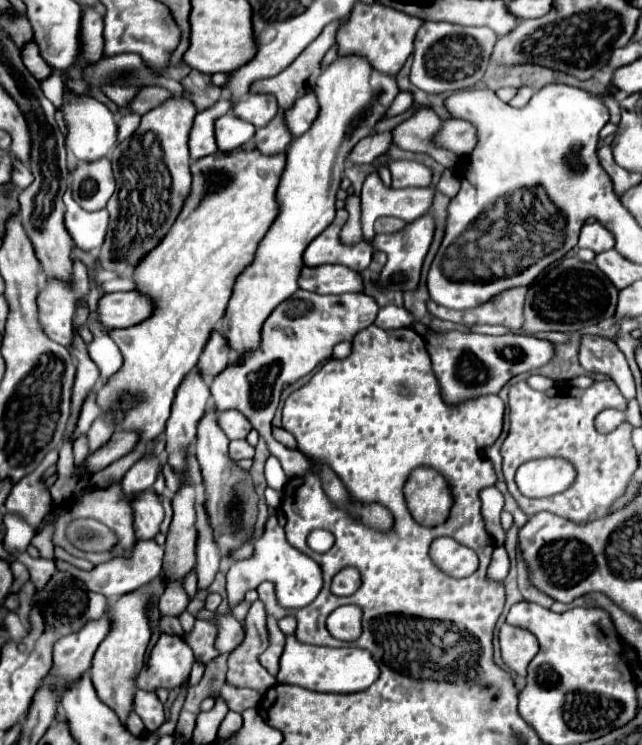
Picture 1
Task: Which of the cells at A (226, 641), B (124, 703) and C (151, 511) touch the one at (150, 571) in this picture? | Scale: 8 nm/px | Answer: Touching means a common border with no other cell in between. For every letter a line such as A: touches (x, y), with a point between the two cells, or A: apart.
A: apart
B: touches (133, 591)
C: touches (145, 540)

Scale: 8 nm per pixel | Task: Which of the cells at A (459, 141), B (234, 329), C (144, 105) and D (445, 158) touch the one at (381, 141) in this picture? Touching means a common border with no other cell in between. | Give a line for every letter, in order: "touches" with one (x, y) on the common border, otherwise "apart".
A: apart
B: touches (358, 142)
C: apart
D: touches (392, 137)

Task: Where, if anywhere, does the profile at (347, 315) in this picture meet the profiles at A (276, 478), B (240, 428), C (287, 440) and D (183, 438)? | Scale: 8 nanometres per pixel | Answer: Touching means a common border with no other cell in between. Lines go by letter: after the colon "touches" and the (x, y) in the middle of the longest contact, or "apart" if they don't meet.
A: touches (281, 465)
B: touches (240, 413)
C: touches (280, 442)
D: touches (210, 394)

